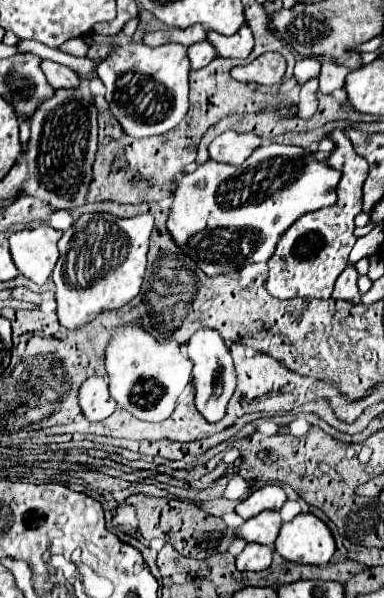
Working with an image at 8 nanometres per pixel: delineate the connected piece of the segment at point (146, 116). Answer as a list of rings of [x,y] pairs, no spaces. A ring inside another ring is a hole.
[[[134,18],[125,24],[125,28],[117,36],[97,36],[93,34],[93,42],[97,44],[115,44],[111,56],[107,56],[97,74],[107,88],[107,102],[111,106],[113,116],[121,124],[123,132],[131,138],[147,138],[159,136],[175,128],[189,110],[189,72],[191,62],[187,56],[187,48],[181,44],[163,44],[163,46],[147,46],[135,44],[131,40],[139,24]]]

